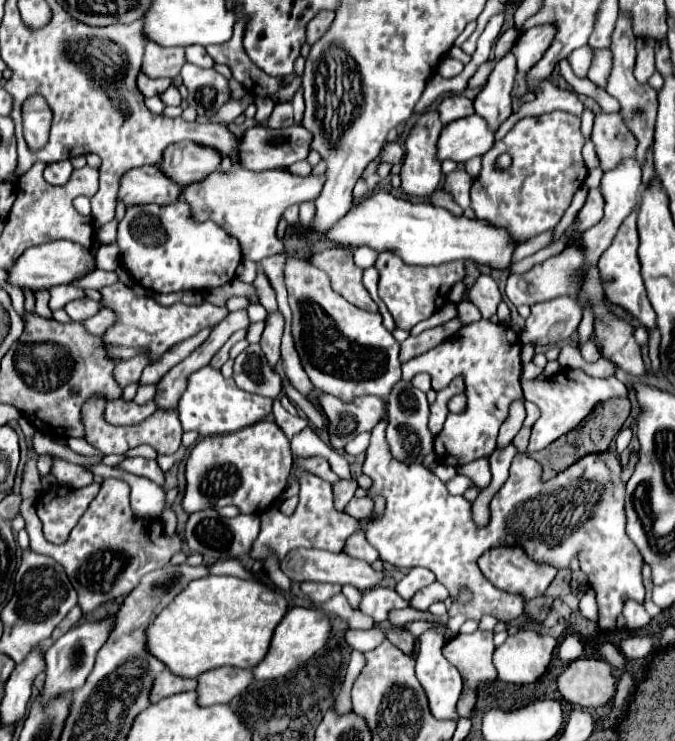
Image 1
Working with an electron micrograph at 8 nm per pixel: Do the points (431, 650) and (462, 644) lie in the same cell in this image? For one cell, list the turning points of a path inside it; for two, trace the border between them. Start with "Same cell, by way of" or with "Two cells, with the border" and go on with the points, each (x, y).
Two cells, with the border (446, 642), (443, 645), (442, 654), (453, 667), (459, 670), (465, 689)

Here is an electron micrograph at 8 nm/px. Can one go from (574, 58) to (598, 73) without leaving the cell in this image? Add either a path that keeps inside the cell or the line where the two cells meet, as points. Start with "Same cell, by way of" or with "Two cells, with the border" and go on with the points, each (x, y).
Two cells, with the border (587, 78), (589, 67), (592, 65), (592, 48)

